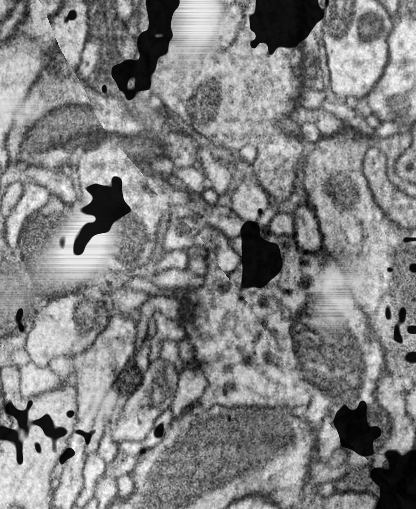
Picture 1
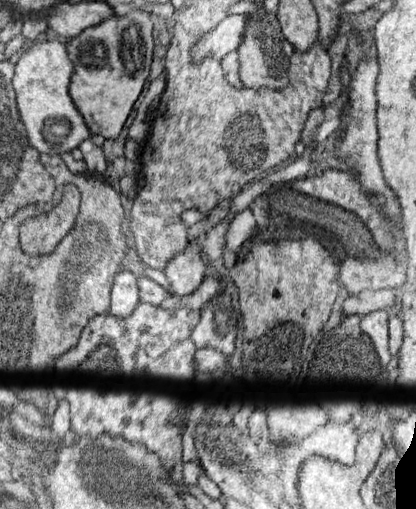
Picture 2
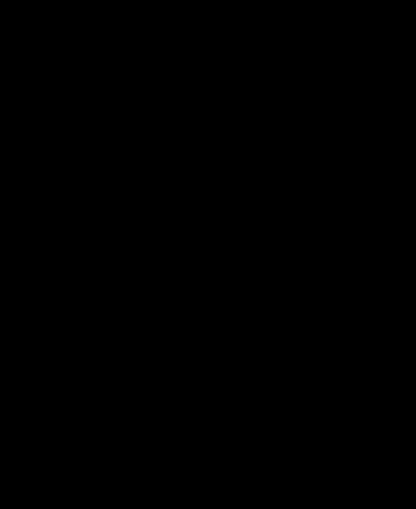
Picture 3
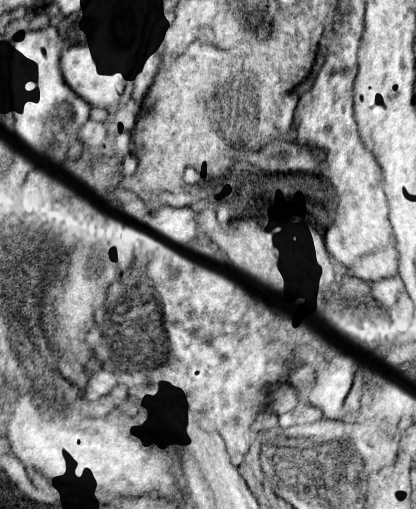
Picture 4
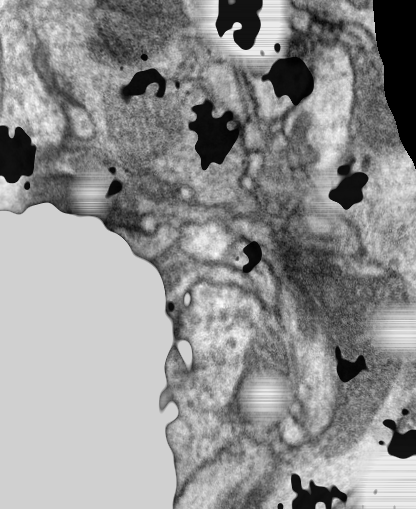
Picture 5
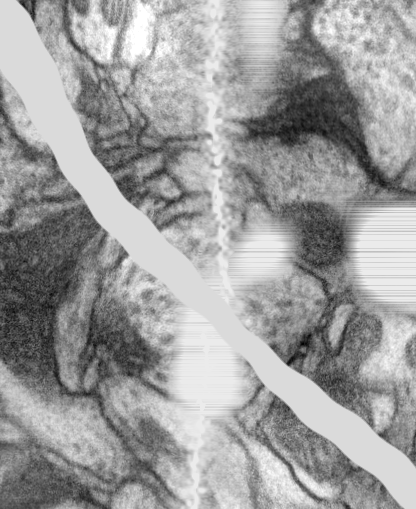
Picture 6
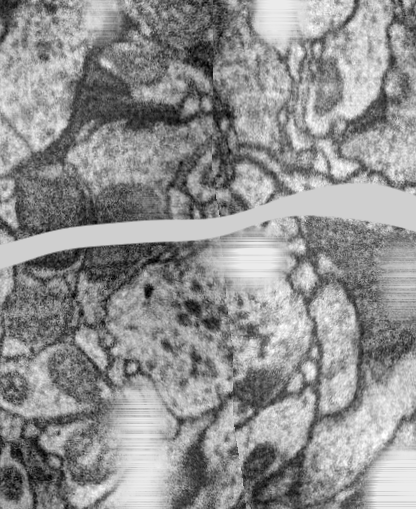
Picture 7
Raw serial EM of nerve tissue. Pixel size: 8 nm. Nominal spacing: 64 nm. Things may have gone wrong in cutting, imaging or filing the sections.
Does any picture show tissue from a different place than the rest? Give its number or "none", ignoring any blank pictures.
none

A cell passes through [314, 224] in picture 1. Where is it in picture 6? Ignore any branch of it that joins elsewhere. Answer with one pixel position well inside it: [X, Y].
[109, 255]

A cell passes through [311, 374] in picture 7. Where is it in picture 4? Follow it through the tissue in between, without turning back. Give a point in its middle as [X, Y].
[100, 385]

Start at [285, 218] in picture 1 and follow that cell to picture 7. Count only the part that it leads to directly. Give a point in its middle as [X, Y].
[283, 226]

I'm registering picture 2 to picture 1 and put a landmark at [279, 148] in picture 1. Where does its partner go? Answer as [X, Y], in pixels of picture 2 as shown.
[159, 213]

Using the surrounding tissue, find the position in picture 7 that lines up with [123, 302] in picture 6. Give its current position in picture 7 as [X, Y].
[279, 326]

